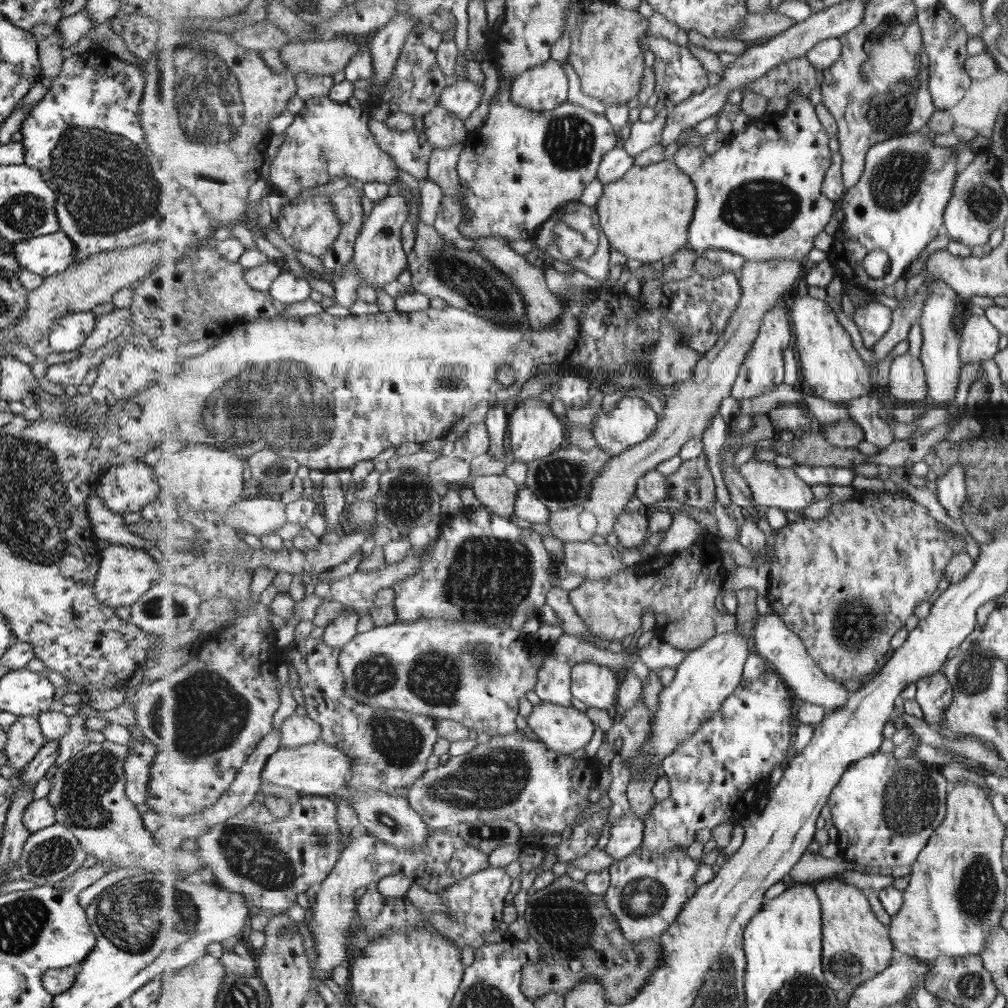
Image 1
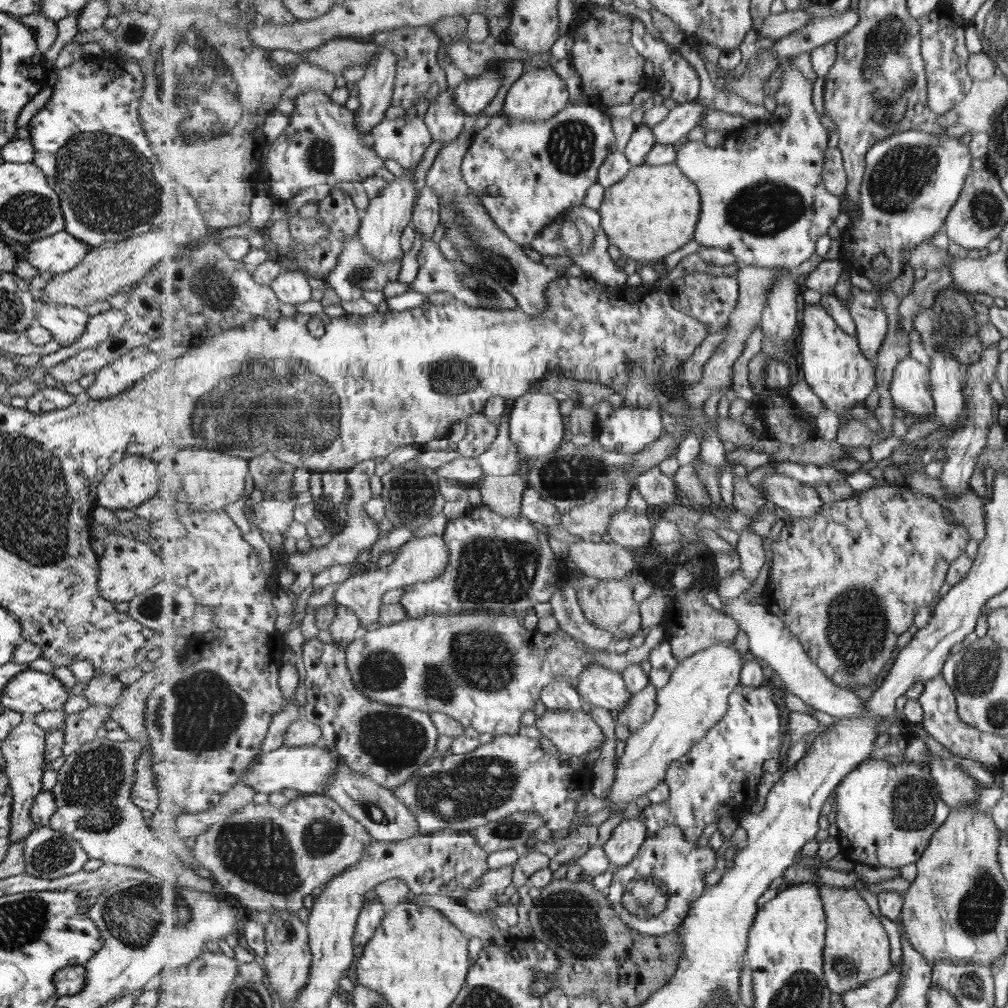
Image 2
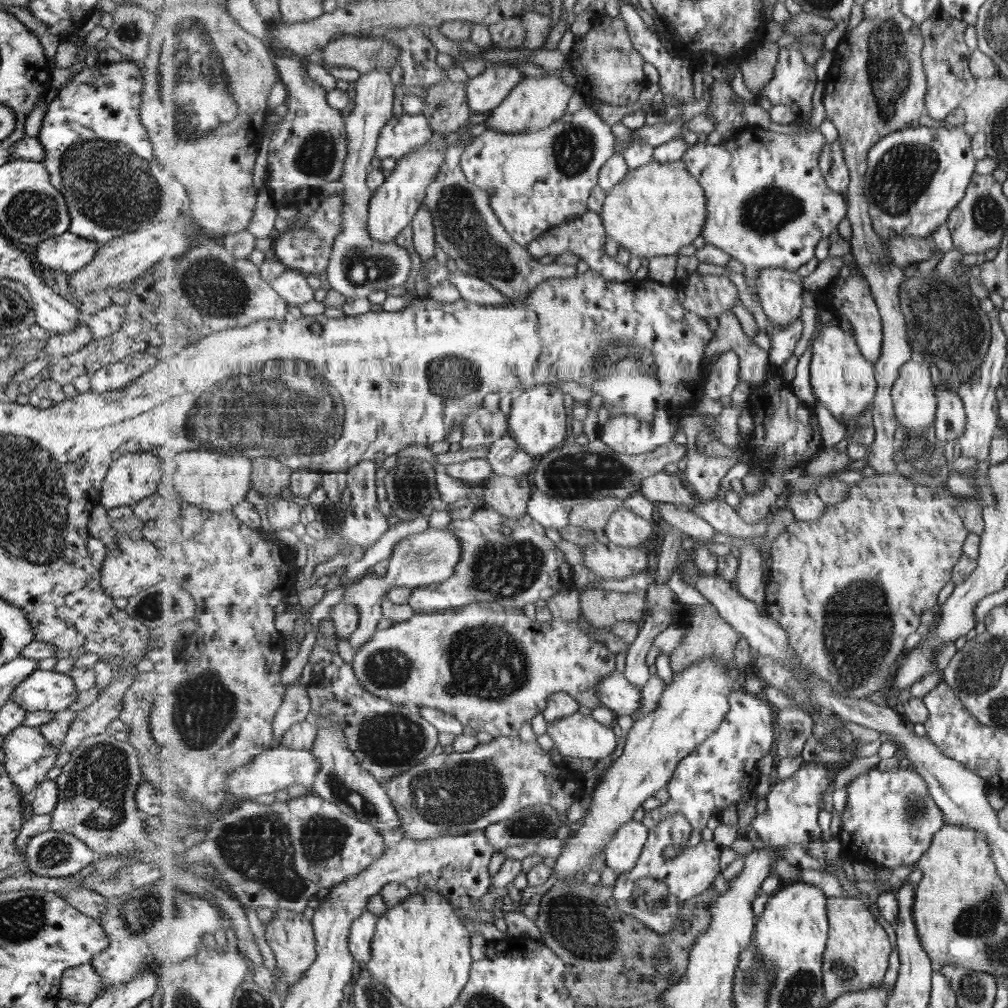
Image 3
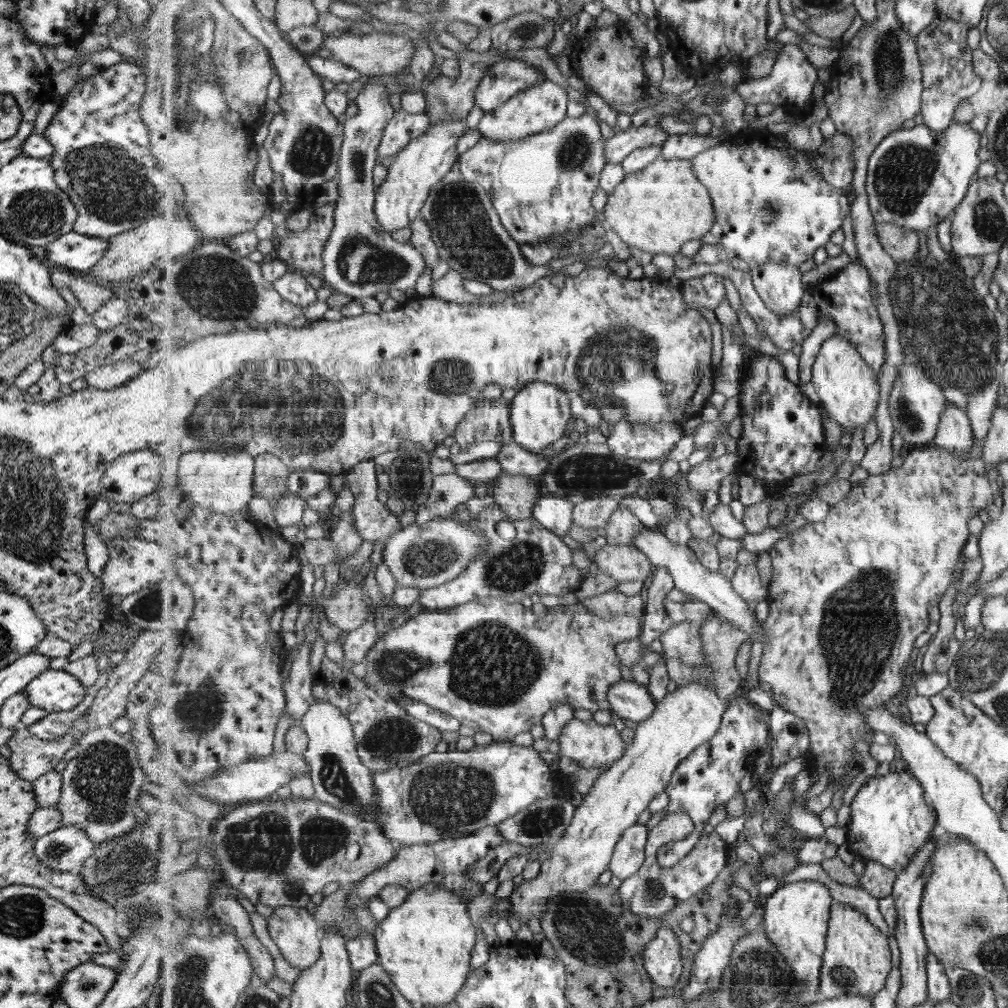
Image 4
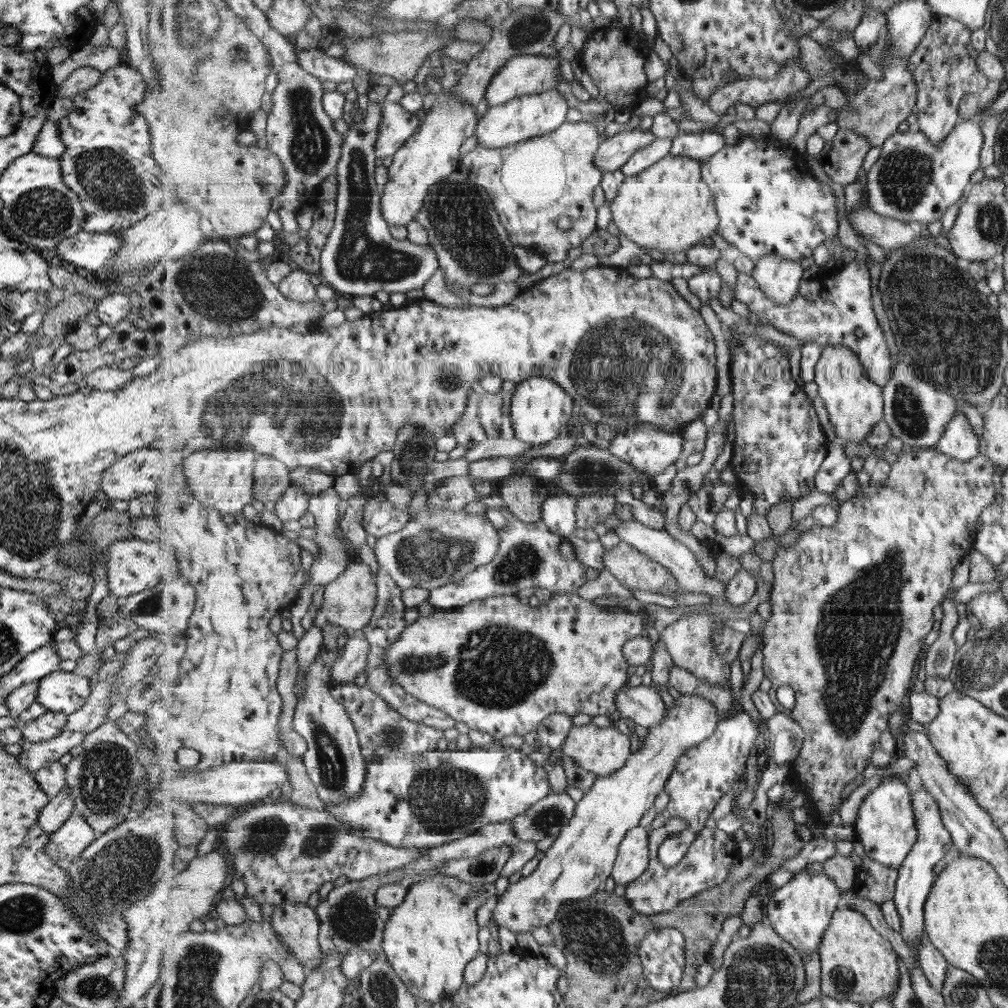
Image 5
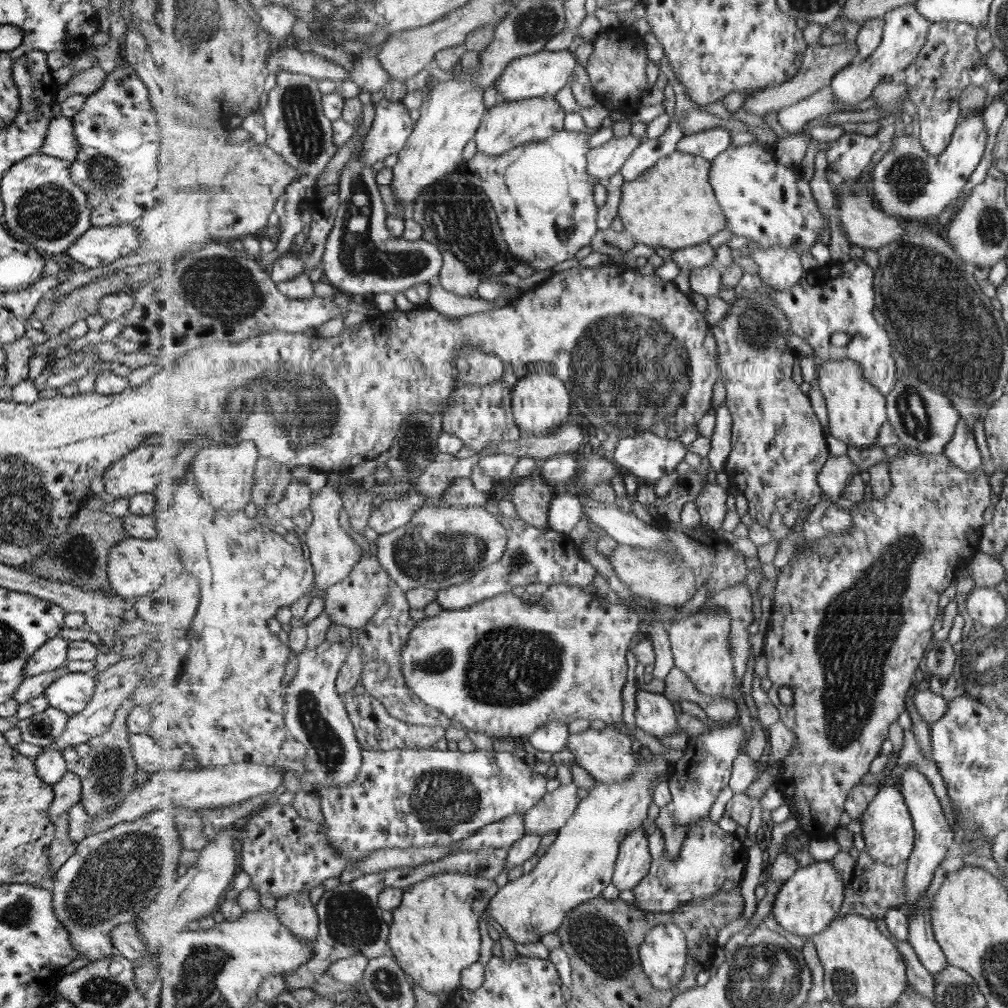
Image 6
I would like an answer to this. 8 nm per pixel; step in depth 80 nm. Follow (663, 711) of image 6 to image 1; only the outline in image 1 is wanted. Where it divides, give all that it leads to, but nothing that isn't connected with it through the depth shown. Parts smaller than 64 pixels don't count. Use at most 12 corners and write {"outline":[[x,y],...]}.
{"outline":[[590,662],[572,666],[573,697],[611,713],[623,677]]}

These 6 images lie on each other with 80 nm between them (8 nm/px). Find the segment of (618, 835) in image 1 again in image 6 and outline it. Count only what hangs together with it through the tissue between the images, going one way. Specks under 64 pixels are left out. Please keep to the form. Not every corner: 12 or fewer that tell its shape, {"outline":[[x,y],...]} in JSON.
{"outline":[[647,832],[620,846],[612,884],[634,890],[652,861]]}

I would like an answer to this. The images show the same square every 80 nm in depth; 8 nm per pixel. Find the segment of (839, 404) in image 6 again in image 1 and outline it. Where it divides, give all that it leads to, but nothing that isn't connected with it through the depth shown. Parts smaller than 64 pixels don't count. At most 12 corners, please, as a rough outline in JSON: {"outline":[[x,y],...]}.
{"outline":[[793,293],[801,383],[849,404],[871,368],[829,302]]}

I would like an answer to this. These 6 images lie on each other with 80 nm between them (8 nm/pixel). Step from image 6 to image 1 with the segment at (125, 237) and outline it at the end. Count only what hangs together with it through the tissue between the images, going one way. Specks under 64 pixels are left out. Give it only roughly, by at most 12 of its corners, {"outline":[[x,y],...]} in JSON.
{"outline":[[57,231],[13,243],[19,267],[43,278],[69,268],[75,247]]}

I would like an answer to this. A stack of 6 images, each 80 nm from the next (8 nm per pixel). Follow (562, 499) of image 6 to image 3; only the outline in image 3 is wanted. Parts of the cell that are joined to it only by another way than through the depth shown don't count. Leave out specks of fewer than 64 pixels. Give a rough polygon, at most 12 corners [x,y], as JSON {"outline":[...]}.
{"outline":[[537,489],[527,514],[545,528],[569,526],[565,506]]}

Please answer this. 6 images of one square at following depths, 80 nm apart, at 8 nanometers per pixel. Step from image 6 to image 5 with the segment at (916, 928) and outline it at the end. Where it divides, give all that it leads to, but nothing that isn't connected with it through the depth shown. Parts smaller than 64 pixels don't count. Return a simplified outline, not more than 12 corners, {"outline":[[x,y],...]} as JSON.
{"outline":[[924,935],[917,952],[931,986],[943,990],[950,965]]}

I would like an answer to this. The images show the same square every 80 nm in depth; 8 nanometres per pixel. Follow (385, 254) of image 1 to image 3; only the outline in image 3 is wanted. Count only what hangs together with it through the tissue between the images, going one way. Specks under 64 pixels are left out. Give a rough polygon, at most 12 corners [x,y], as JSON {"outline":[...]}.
{"outline":[[444,135],[397,161],[371,198],[367,231],[395,243],[445,162]]}

